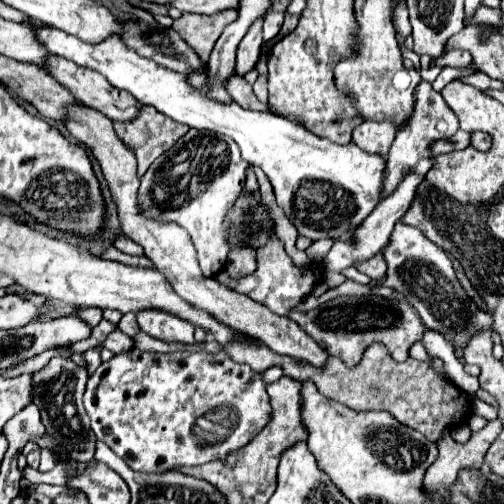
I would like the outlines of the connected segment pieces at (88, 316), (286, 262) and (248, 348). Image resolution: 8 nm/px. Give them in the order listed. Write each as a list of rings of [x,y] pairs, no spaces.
[[[82,308],[78,316],[84,318],[84,322],[88,322],[90,326],[96,326],[102,320],[102,310],[100,308]]]
[[[272,236],[266,246],[258,248],[258,268],[256,268],[256,272],[250,278],[228,280],[228,272],[220,272],[216,276],[216,280],[224,282],[226,286],[238,290],[240,294],[246,294],[252,300],[268,306],[276,314],[288,314],[288,310],[294,308],[312,290],[312,286],[316,284],[314,272],[294,266],[292,260],[288,258],[288,254],[284,252],[284,244],[276,236]]]
[[[232,342],[232,344],[222,346],[222,350],[228,356],[232,356],[234,362],[248,364],[254,372],[264,372],[272,366],[280,366],[286,376],[298,382],[312,380],[324,396],[348,408],[388,410],[392,412],[396,420],[422,432],[432,442],[438,440],[444,428],[452,428],[450,424],[462,422],[462,410],[464,414],[470,412],[470,402],[466,394],[464,394],[464,404],[462,404],[462,390],[456,388],[452,382],[446,382],[444,378],[440,378],[428,362],[420,362],[414,358],[408,358],[406,362],[394,362],[382,344],[372,344],[364,352],[364,358],[356,368],[346,368],[344,362],[336,358],[328,358],[328,362],[318,368],[304,360],[276,354],[268,346],[254,346],[246,342]]]

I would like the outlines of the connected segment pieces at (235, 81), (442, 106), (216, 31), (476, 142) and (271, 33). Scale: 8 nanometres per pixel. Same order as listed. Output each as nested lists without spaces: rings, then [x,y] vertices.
[[[232,74],[230,78],[226,78],[224,88],[226,88],[228,94],[232,96],[232,100],[234,100],[236,104],[240,104],[242,108],[266,110],[266,112],[272,110],[272,108],[268,108],[268,104],[260,104],[260,102],[258,102],[258,98],[256,98],[254,92],[252,92],[252,86],[250,86],[242,76],[238,76],[238,74]]]
[[[420,82],[416,104],[414,104],[414,114],[408,120],[408,124],[404,124],[404,128],[398,130],[398,134],[390,146],[390,152],[386,154],[386,168],[384,168],[384,182],[382,182],[380,200],[386,200],[396,190],[396,186],[404,180],[406,174],[414,172],[414,174],[424,176],[428,172],[428,168],[432,168],[432,164],[434,164],[434,156],[428,152],[428,146],[436,140],[450,138],[452,134],[458,132],[458,128],[460,128],[458,116],[448,108],[442,94],[436,92],[431,83]]]
[[[230,10],[212,14],[212,16],[186,12],[176,20],[176,32],[200,56],[202,62],[208,62],[218,36],[230,24],[230,20],[232,20]]]
[[[474,132],[472,134],[472,140],[470,140],[470,144],[476,150],[488,150],[490,148],[490,142],[492,142],[492,138],[486,132]]]
[[[268,12],[266,14],[266,18],[264,18],[264,40],[266,42],[272,40],[278,34],[278,30],[282,26],[282,20],[284,20],[282,12]]]

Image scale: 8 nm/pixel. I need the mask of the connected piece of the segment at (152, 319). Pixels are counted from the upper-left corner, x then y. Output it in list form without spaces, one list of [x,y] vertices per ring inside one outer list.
[[[156,308],[140,310],[138,314],[140,328],[160,340],[178,340],[178,342],[194,342],[194,326],[188,320],[178,320],[170,312],[160,312]]]

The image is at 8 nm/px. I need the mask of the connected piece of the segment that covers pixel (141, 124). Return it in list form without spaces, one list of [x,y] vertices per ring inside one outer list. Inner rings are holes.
[[[140,106],[136,120],[112,124],[116,136],[136,154],[138,178],[142,178],[148,166],[188,130],[188,126],[164,116],[152,106]]]

